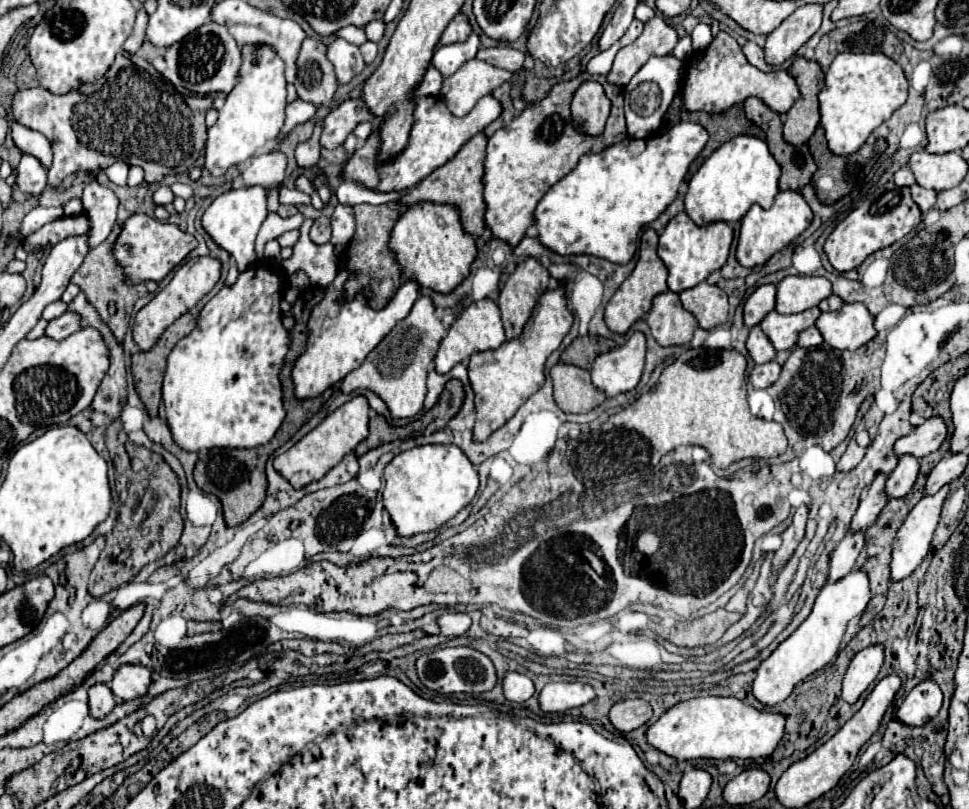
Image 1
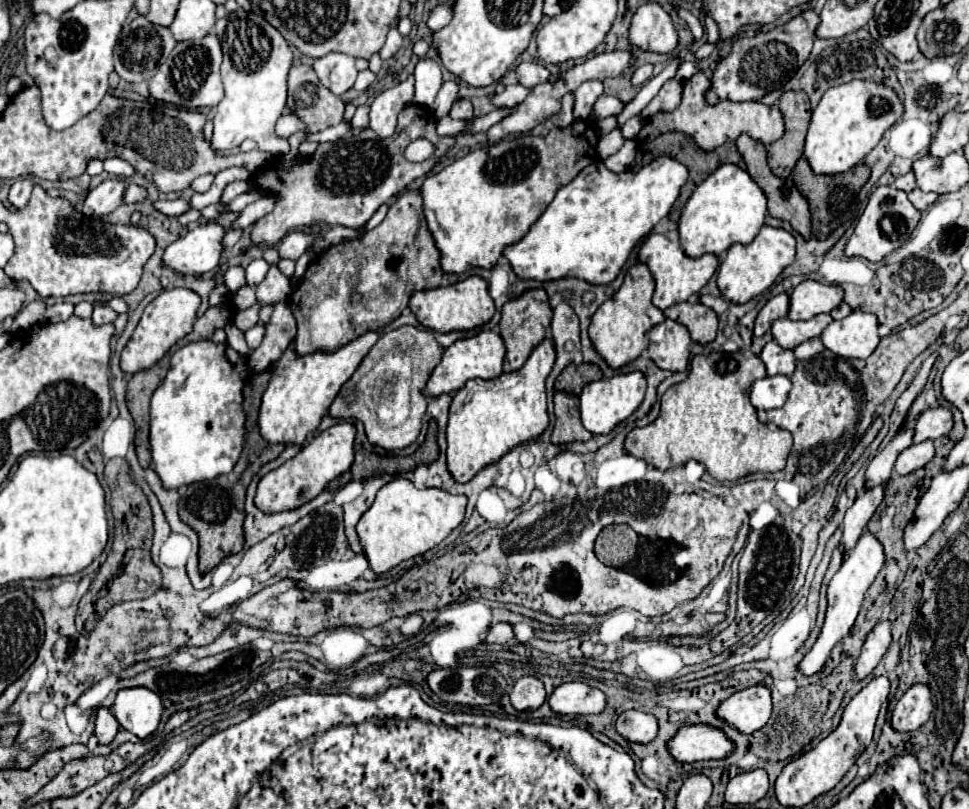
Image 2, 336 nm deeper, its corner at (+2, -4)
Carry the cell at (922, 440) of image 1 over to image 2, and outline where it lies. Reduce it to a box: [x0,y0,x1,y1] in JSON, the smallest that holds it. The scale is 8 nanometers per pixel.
[914,407,952,443]

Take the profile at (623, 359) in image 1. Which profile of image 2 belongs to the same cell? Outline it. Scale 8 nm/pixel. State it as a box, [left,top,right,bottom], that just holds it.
[580,371,646,435]

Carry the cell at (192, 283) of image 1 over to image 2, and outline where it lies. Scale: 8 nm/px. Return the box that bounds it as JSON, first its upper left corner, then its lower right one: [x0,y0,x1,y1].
[120,287,200,373]

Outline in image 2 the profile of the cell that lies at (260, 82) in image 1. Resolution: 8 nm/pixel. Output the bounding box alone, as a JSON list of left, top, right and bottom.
[214,9,292,155]

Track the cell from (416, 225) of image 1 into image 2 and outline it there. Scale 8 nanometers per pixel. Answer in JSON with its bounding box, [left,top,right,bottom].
[410,275,494,333]

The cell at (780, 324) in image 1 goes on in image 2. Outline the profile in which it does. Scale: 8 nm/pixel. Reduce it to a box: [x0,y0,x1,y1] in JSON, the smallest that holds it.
[772,315,832,349]

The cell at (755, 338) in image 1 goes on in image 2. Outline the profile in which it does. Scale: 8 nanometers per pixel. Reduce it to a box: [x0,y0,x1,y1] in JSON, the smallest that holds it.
[760,341,796,377]

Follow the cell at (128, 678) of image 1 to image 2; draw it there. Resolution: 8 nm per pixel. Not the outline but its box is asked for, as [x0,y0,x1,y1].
[110,687,162,739]

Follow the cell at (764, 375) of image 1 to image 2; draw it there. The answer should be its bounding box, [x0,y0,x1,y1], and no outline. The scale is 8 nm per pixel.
[750,375,790,409]

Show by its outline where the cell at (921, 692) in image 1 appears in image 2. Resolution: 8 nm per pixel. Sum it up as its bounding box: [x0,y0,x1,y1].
[892,685,934,731]

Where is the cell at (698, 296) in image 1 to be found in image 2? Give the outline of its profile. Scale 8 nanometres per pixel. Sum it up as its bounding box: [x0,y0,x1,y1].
[664,301,718,345]

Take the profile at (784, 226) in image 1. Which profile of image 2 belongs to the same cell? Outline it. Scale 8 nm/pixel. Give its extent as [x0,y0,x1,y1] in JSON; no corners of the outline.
[718,225,796,303]

